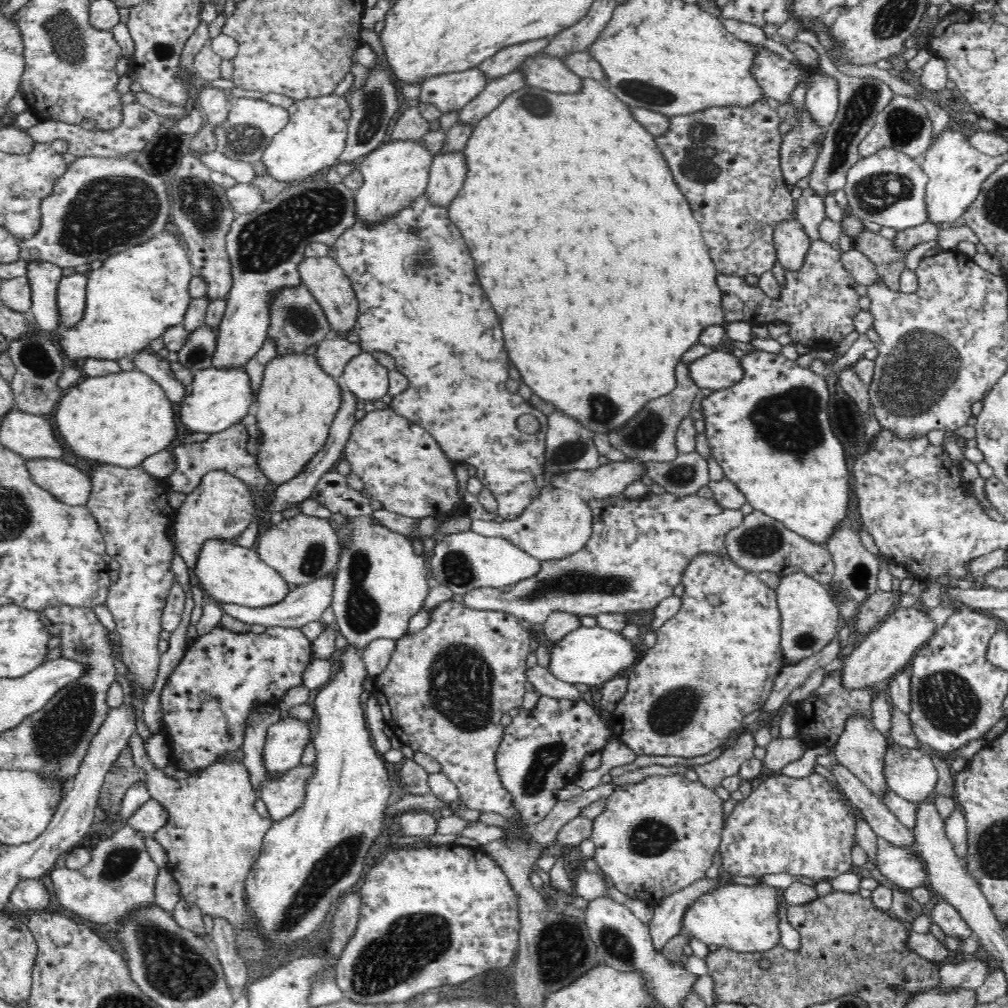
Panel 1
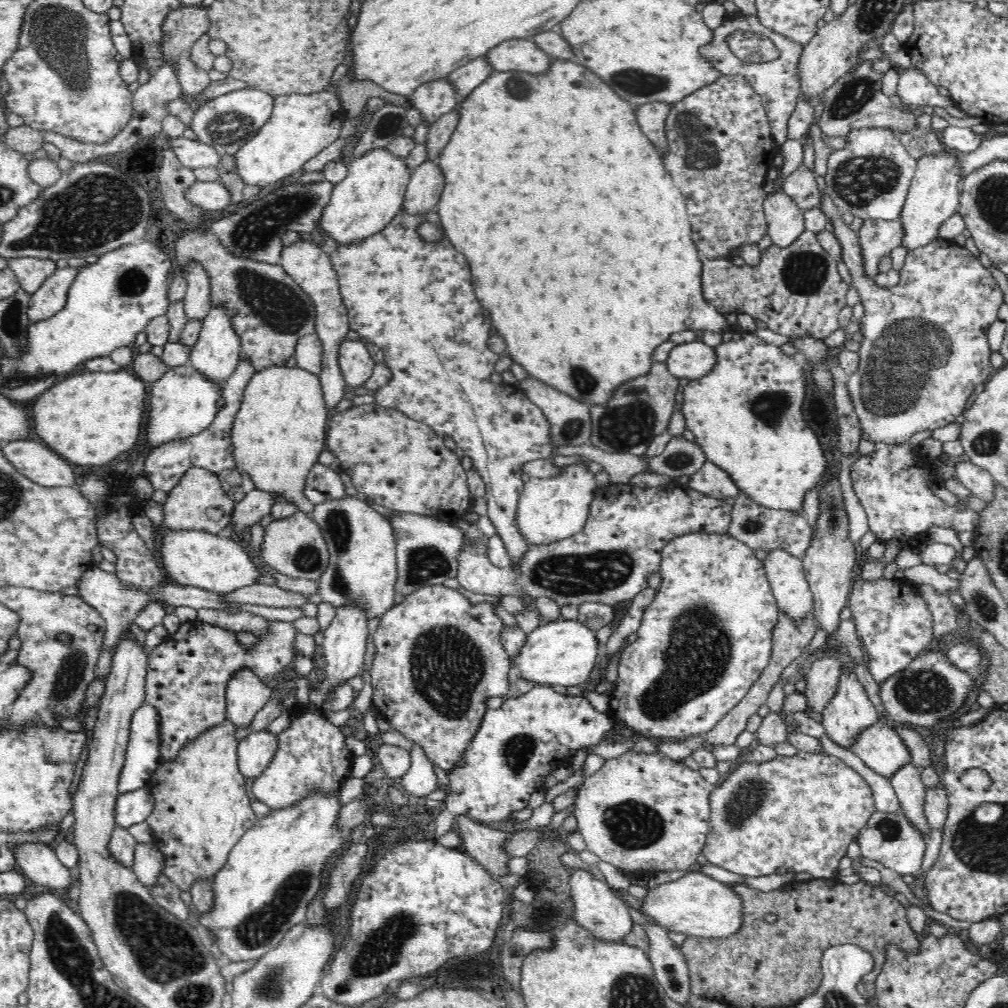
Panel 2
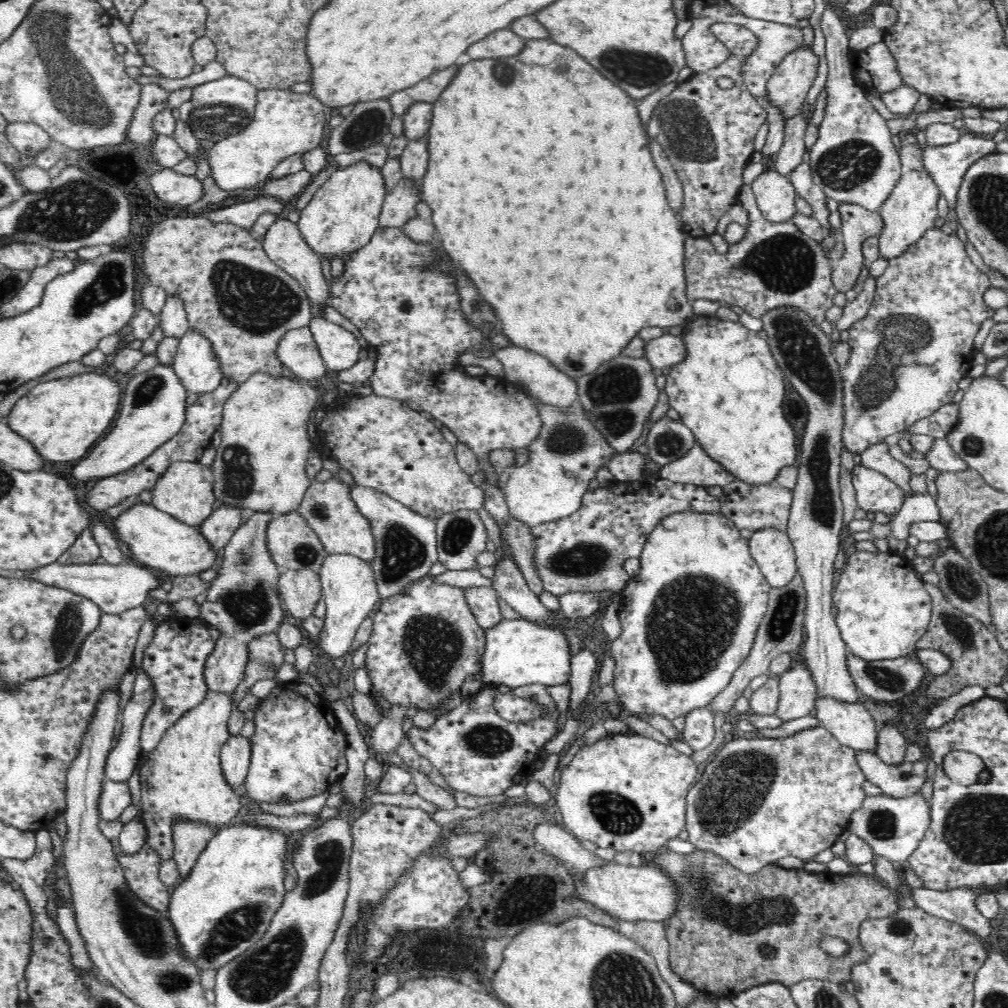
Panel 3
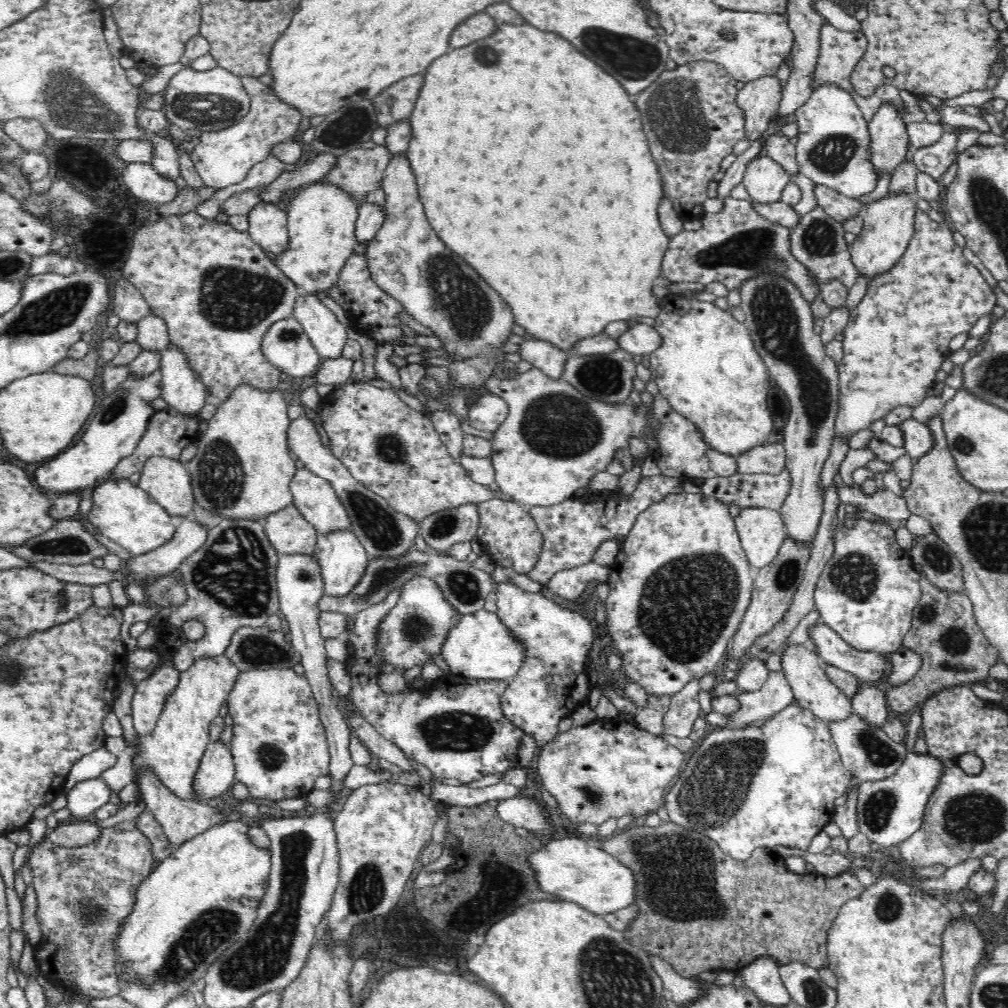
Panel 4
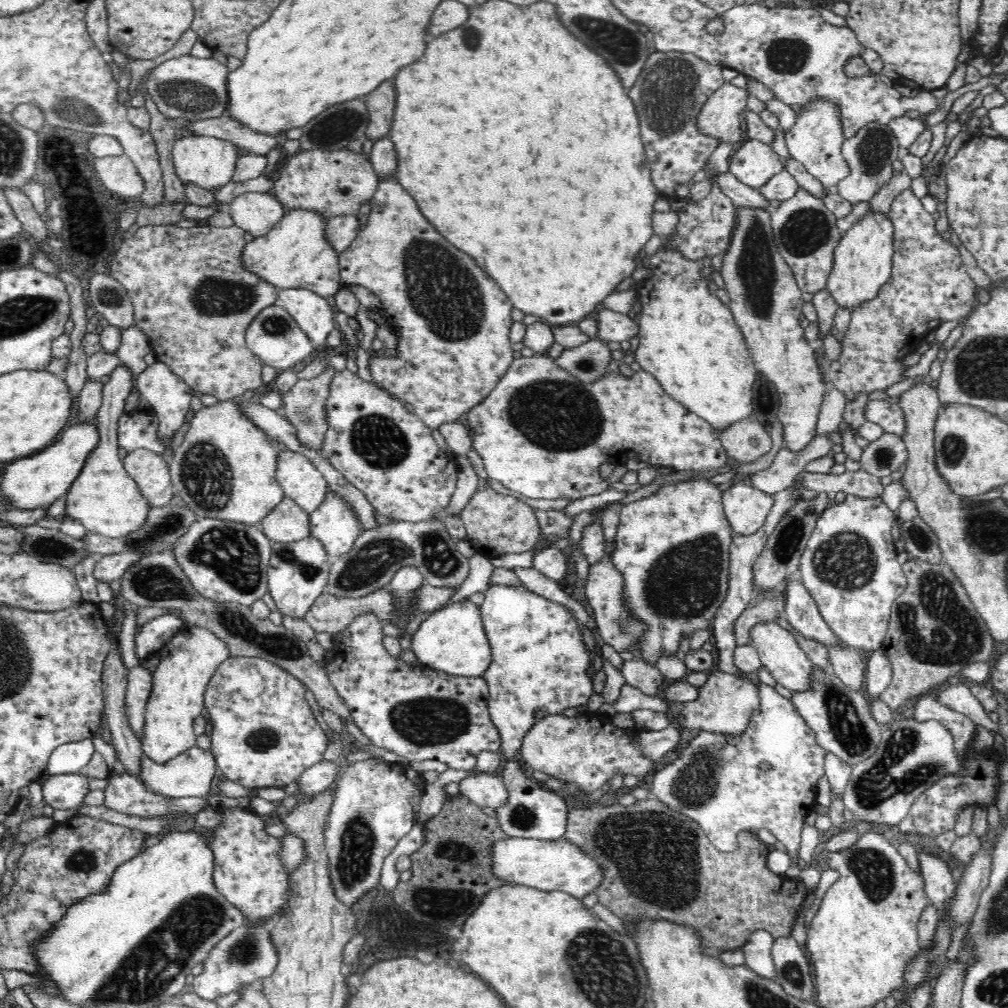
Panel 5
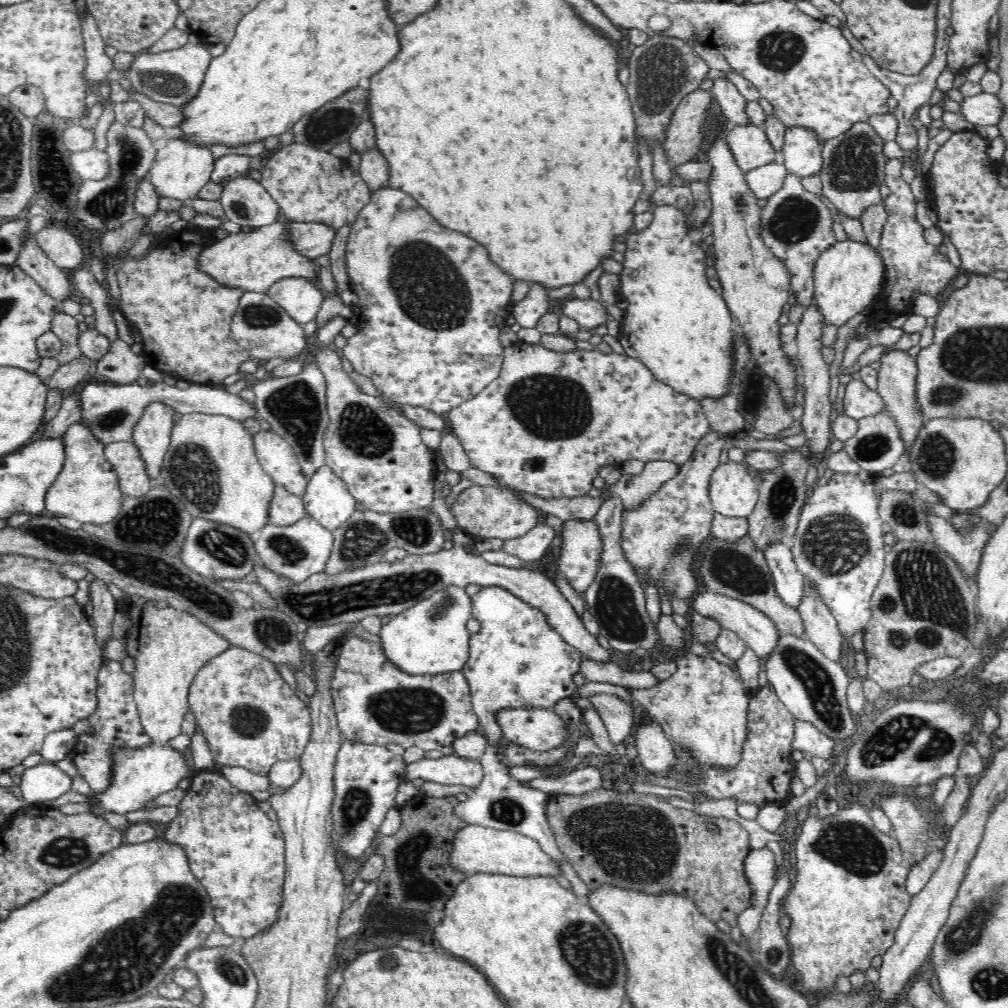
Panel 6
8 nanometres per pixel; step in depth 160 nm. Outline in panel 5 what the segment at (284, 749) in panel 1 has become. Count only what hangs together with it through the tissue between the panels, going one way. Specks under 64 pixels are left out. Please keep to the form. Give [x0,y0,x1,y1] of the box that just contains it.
[143,746,218,798]

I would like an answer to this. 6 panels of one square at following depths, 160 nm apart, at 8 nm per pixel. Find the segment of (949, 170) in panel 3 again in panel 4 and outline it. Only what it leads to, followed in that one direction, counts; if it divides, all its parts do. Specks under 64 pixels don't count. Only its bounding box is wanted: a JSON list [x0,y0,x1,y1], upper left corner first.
[912,133,961,184]

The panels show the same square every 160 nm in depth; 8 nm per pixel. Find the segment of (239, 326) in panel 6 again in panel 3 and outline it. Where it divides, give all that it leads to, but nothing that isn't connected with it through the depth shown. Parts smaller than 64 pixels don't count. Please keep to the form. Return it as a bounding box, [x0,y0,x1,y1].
[277,327,327,383]

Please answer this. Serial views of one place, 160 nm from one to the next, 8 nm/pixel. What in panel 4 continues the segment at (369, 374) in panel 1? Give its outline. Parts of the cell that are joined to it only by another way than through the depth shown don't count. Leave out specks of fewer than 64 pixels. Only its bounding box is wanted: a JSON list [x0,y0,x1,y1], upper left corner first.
[293,294,348,360]

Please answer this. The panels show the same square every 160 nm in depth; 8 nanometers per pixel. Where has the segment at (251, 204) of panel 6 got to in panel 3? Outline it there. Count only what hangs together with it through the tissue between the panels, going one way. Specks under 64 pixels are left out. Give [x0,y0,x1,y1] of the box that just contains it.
[260,217,331,318]

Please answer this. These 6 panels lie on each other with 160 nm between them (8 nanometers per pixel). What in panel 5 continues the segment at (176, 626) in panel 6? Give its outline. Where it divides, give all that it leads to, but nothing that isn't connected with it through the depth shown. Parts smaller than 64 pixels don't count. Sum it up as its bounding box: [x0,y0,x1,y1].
[141,626,231,765]

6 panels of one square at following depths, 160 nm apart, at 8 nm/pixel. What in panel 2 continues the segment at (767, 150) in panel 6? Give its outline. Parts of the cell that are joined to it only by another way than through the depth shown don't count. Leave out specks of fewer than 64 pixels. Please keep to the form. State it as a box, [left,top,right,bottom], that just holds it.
[764,187,805,247]

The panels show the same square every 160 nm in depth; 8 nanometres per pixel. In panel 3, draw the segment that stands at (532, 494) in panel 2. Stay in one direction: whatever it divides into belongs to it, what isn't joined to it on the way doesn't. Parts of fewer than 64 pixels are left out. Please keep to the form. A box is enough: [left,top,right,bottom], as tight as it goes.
[503,394,615,530]

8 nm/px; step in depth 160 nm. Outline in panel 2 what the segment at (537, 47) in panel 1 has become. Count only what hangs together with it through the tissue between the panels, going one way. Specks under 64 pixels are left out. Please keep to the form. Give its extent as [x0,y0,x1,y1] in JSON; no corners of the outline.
[447,56,495,99]

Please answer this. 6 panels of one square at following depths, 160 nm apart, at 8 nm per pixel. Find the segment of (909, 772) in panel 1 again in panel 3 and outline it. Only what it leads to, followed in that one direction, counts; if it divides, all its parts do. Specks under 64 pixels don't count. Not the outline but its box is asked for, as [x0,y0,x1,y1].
[815,697,877,754]

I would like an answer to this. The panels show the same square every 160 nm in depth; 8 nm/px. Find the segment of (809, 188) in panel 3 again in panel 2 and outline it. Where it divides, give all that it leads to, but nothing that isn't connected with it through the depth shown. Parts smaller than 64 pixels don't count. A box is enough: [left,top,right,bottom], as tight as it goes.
[819,195,1004,445]

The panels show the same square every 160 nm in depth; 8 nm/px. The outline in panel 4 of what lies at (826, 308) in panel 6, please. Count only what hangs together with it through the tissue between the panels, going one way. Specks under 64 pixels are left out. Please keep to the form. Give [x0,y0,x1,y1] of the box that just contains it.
[849,192,920,279]

